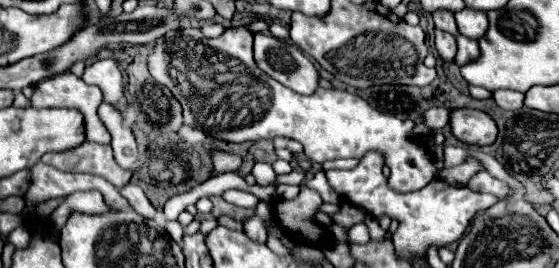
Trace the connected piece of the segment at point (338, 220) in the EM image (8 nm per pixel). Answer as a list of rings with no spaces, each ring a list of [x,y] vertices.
[[[344,202],[339,212],[331,215],[333,223],[339,224],[343,227],[350,228],[355,224],[361,223],[366,217],[366,211],[360,207],[356,207],[351,203]]]

